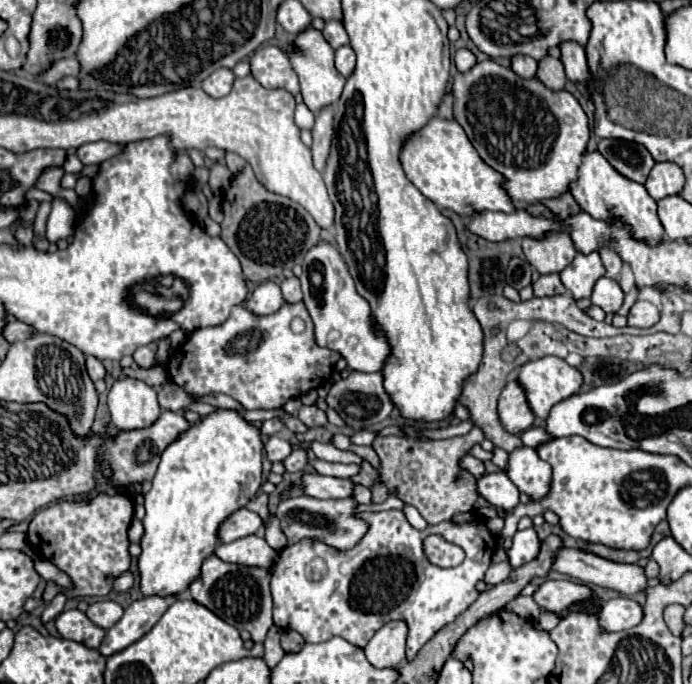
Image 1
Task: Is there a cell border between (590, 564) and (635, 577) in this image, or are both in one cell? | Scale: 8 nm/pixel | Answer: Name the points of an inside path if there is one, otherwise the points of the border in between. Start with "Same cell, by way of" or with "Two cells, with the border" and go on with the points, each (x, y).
Same cell, by way of (613, 567)

